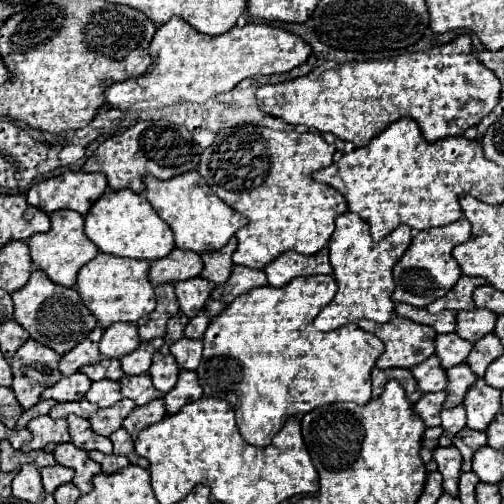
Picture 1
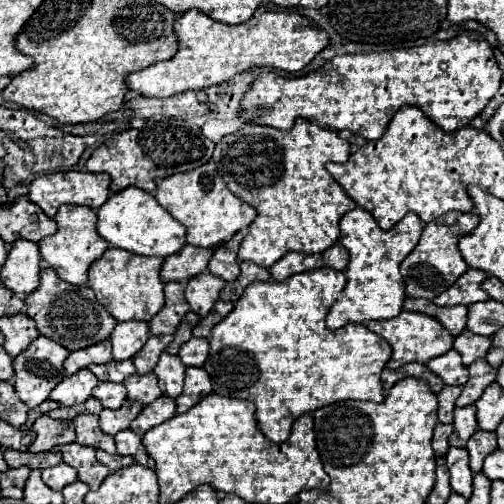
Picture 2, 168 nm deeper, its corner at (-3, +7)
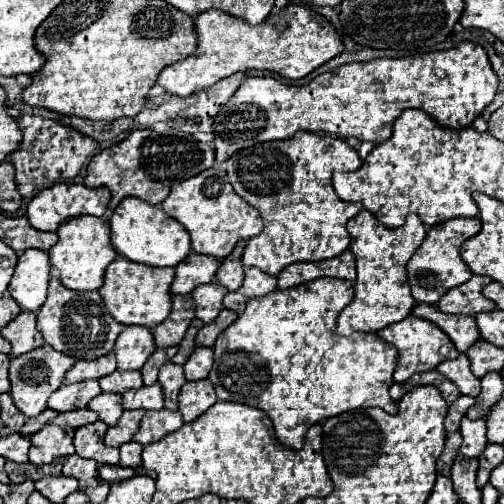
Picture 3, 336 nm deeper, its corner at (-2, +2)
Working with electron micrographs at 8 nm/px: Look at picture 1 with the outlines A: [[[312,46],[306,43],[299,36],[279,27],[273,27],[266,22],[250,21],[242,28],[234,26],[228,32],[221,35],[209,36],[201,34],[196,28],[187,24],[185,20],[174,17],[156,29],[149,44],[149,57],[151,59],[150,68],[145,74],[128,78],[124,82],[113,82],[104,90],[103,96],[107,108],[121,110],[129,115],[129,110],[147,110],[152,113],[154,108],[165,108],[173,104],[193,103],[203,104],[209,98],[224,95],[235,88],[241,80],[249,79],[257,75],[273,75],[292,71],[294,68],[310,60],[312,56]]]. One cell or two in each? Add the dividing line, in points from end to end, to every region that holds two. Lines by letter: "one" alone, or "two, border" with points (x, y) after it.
A: one

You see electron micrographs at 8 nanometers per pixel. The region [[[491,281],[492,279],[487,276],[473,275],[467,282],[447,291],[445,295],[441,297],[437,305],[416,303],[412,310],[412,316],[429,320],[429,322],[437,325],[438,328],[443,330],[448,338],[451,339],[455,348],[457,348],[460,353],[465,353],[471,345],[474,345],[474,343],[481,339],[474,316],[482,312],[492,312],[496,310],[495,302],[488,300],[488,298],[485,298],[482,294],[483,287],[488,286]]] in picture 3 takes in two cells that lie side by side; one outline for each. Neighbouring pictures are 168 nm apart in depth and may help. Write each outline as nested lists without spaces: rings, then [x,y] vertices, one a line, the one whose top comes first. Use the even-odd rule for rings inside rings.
[[[473,275],[470,280],[460,286],[455,286],[441,297],[437,308],[447,314],[461,314],[465,316],[477,316],[482,312],[496,310],[495,302],[483,296],[484,286],[488,286],[491,278],[481,275]]]
[[[416,303],[412,316],[429,320],[443,330],[460,353],[465,353],[471,345],[480,341],[474,316],[447,314],[441,312],[437,305]]]

